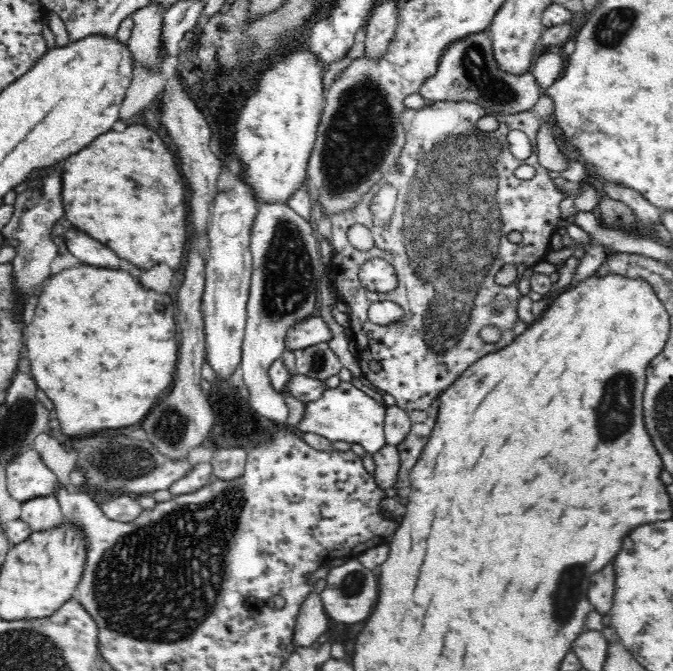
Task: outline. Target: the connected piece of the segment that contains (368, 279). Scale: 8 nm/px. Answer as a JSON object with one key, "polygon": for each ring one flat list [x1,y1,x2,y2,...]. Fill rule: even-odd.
{"polygon":[[543,95,536,106,530,110,525,110,522,112,515,112,512,114,504,114,494,109,483,108,478,102,468,102,466,100,460,102,452,101,438,101,432,106,426,106,425,108,418,110,408,110,404,109,401,112,402,128,404,129,404,137,406,137,406,142,404,146,400,149,400,152,395,158,395,163,392,167,388,169,388,172,383,174,383,177,378,180,377,184,370,186,368,190,362,194,359,198,360,202,356,202,356,208,352,210,344,210,344,212,336,212,331,214,331,245,333,246,333,251,331,254,331,262,328,267,330,274,332,275,332,282,337,290,339,300,349,304,351,312,349,314,349,328,352,332,352,338,358,343,358,351,355,354,361,368,362,376,366,377,370,384,377,390,380,389,384,392,390,394,394,397,395,404,400,408,404,409,411,420,410,432,406,435,406,438,397,444,397,449,399,450,400,466,396,477,396,482,393,484,395,490,404,490,410,486,410,473,414,464,418,460,419,454,422,452,423,446,427,443,428,438,430,438,432,429,434,428,436,422,436,414,439,408,438,398,448,390,449,386,452,386,458,378,474,364,478,362,481,358,484,358,486,354,492,354,494,352,500,351,504,347,510,346,511,342,515,340,514,334,514,324,518,322,519,317,516,312,518,303,523,297,518,289,518,284,520,284,520,279,515,280,509,286,498,285,498,282,494,281,497,270,501,266,508,262,516,263,519,266,518,276,522,277,523,272,528,270,528,268,534,267,538,262,544,260,547,253,550,251,550,239,557,232,560,222,562,222,562,210,560,208,560,203,564,198,567,197,567,189,565,185,559,180,558,177,553,176,548,170,546,170,538,160,538,156,533,155,528,158,528,160,520,160,516,158,506,146,508,134,512,130,520,130,524,132,531,141,536,145,538,143,538,134,541,132,542,124,546,124,550,118,554,118,555,103,552,97],[488,114,493,114,499,120,498,130,492,130,492,132,482,133,478,129,478,120,488,116],[524,164,529,164,532,168,536,169,536,174,533,179,522,181,514,177,514,172,520,166],[392,184,392,186,398,189,398,203,396,210,394,210,394,216,390,220,390,226,388,228,382,228,381,226,376,226,372,217,369,215,368,206,370,206,371,198,378,191,382,185],[362,223,374,233,374,248,368,250,368,252,360,252,356,250,349,242,346,236,347,228,351,224],[390,300,396,302,398,306,404,309,404,319,400,322,394,322,390,326,378,326,373,322,369,321,369,316,367,315,367,310,369,306,376,301],[484,326,498,326,501,330,501,339,495,344,488,344,482,342,480,339,479,332,484,328]]}

